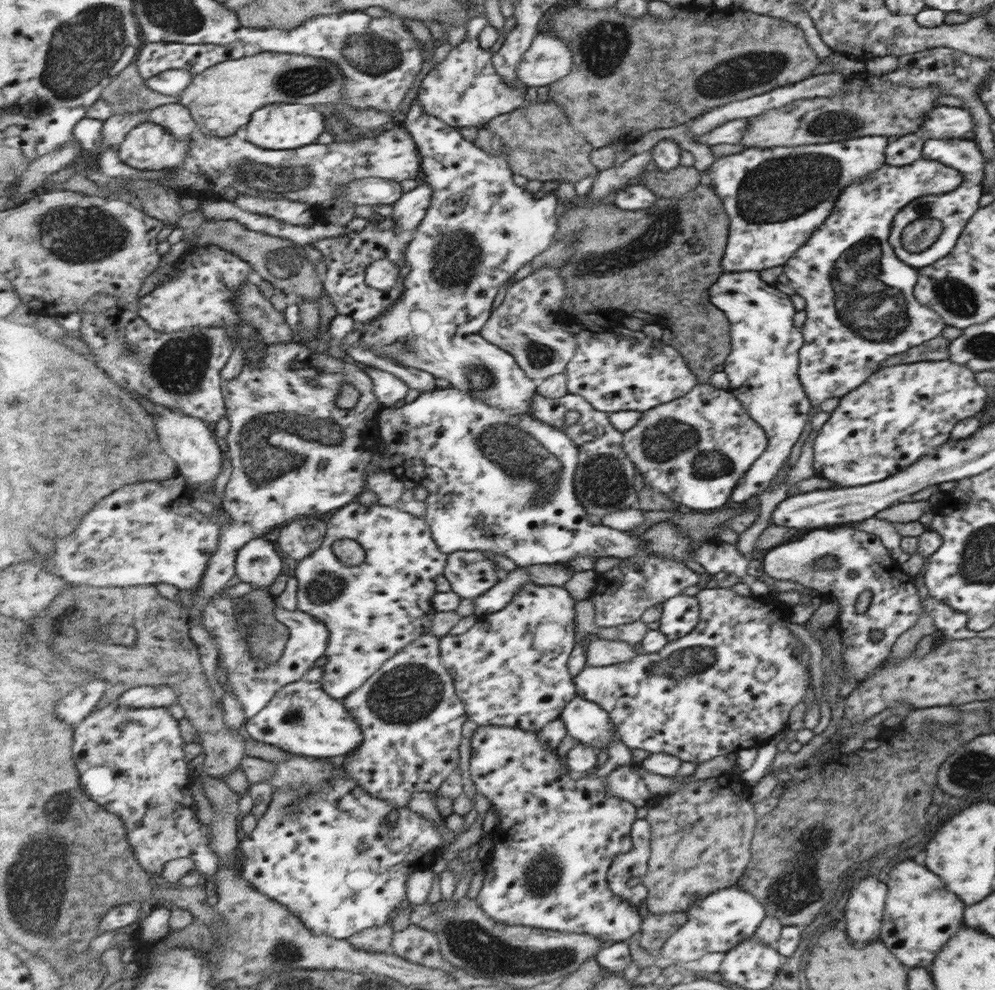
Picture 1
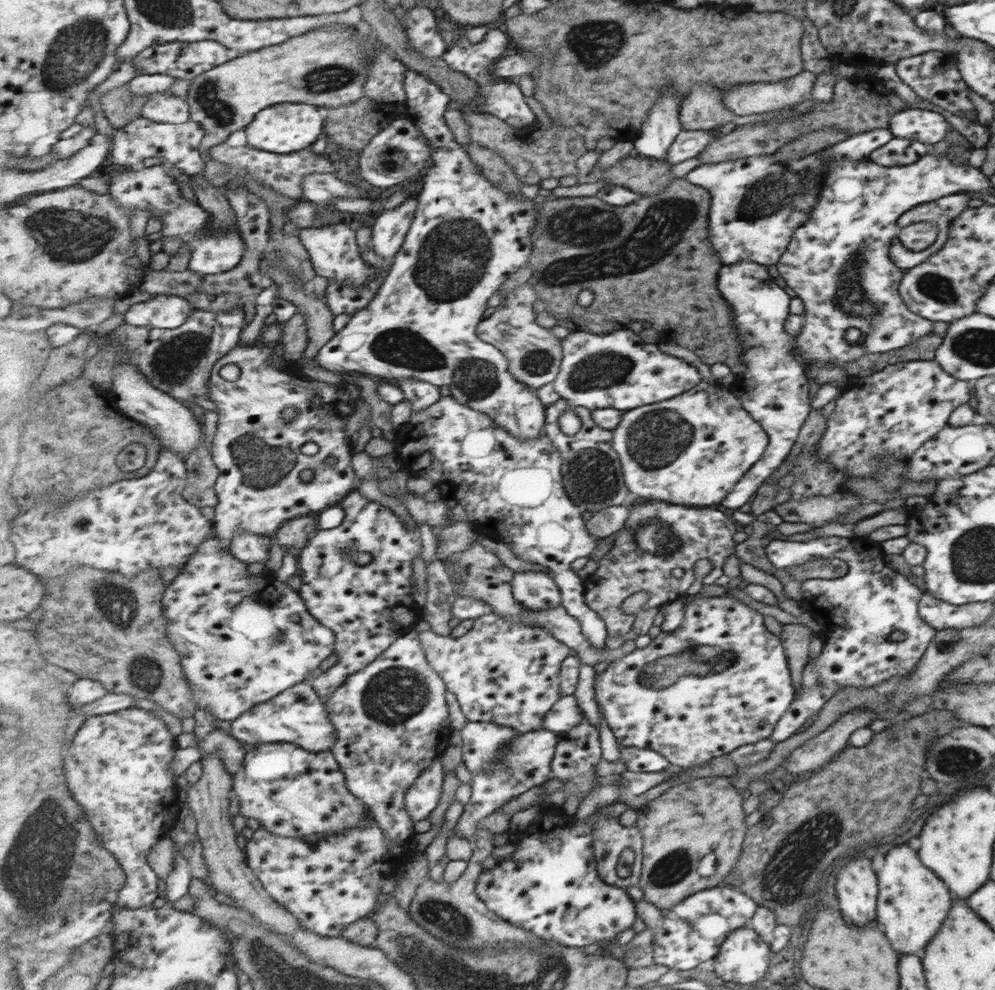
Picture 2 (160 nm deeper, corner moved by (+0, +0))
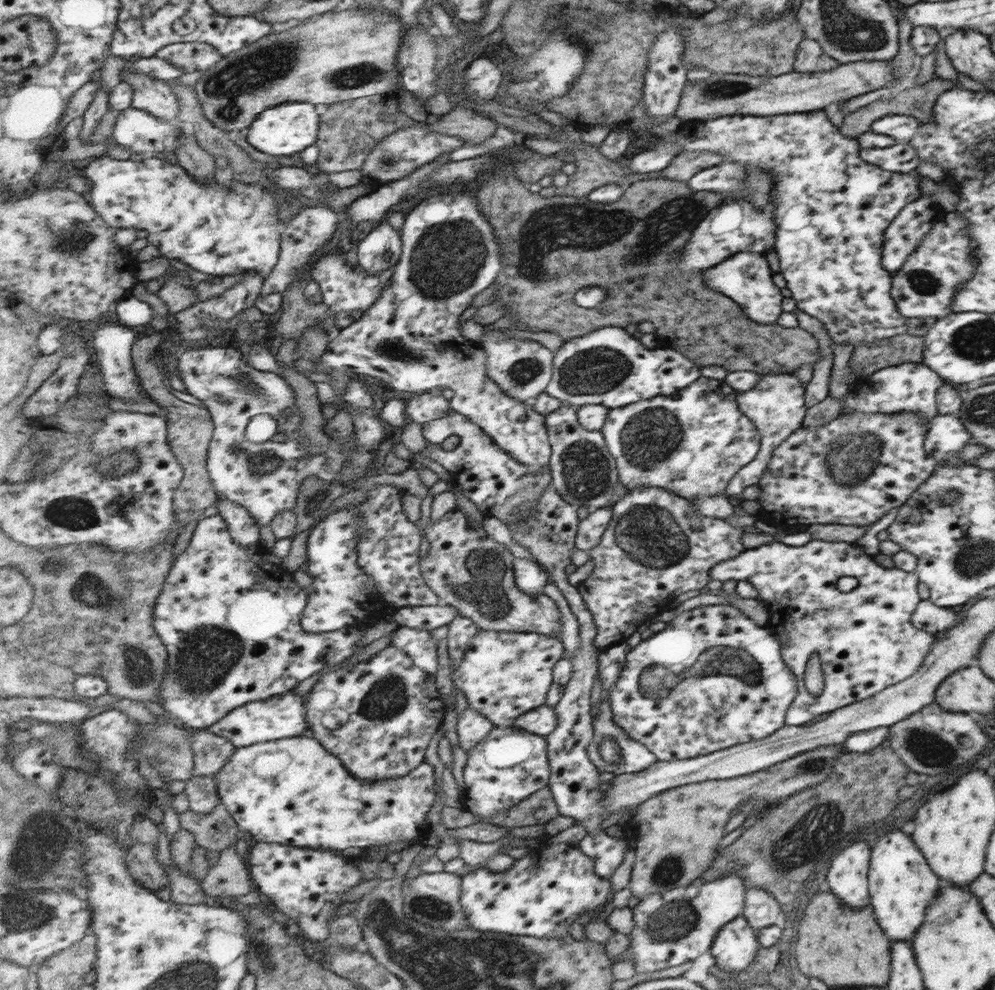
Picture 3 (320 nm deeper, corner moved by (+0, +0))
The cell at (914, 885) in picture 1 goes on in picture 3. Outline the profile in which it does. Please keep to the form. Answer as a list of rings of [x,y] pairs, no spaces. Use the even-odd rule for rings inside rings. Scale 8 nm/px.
[[[897,829],[884,833],[873,844],[868,866],[869,904],[873,906],[873,914],[877,914],[877,922],[885,926],[885,934],[893,941],[909,942],[924,920],[924,910],[939,888],[939,880],[929,867],[911,836]]]

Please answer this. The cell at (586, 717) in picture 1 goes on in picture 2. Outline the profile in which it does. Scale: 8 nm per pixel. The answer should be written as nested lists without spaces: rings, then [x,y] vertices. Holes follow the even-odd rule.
[[[573,694],[564,695],[556,702],[553,710],[544,716],[542,728],[557,734],[565,734],[585,719],[587,718],[578,698]]]

